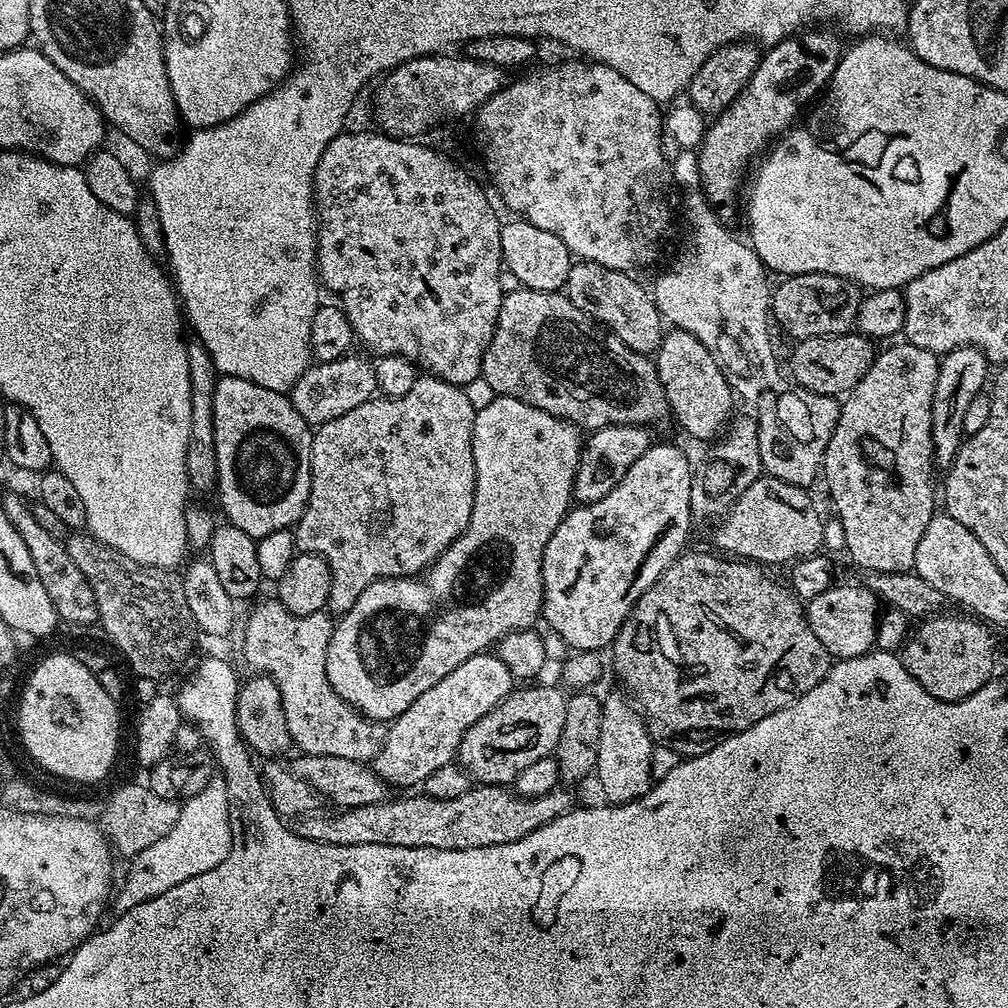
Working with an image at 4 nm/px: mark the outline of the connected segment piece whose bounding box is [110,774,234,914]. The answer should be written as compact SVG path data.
M216 774L202 790L198 790L198 794L180 804L178 822L174 822L170 834L158 838L154 846L146 846L146 850L131 857L129 864L132 865L111 897L111 911L113 908L116 914L129 912L150 898L158 898L158 894L166 894L170 886L178 886L178 882L186 882L186 878L214 870L214 866L218 866L231 850L233 835L234 808L228 799L223 775Z

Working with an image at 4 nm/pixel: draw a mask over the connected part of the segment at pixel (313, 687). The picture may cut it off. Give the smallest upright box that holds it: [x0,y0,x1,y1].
[244,598,386,762]

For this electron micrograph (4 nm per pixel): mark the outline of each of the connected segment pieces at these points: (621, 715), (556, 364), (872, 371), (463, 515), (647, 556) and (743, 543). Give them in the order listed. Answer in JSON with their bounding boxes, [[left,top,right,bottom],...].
[[594,691,654,804],[482,286,670,430],[822,342,940,572],[294,374,476,614],[542,443,694,653],[712,474,825,566]]

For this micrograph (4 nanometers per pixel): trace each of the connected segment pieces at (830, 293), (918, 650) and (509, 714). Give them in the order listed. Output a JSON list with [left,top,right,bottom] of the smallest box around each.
[[770,274,862,342],[902,614,997,702],[458,684,566,785]]

